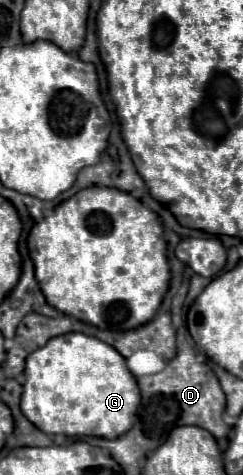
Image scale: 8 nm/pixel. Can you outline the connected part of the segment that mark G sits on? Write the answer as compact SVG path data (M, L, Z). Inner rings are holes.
M59 335L27 357L21 411L43 433L115 439L133 427L139 403L137 379L131 375L125 357L97 337Z

